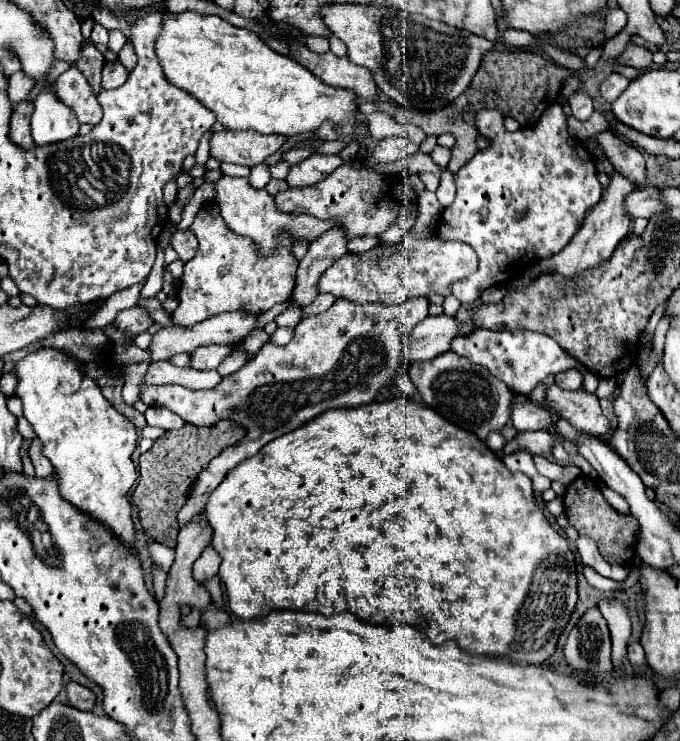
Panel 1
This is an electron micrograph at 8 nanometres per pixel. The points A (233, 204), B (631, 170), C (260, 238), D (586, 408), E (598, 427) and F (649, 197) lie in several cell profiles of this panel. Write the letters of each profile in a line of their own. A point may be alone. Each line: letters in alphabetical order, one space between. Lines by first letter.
A C
B
D E
F

